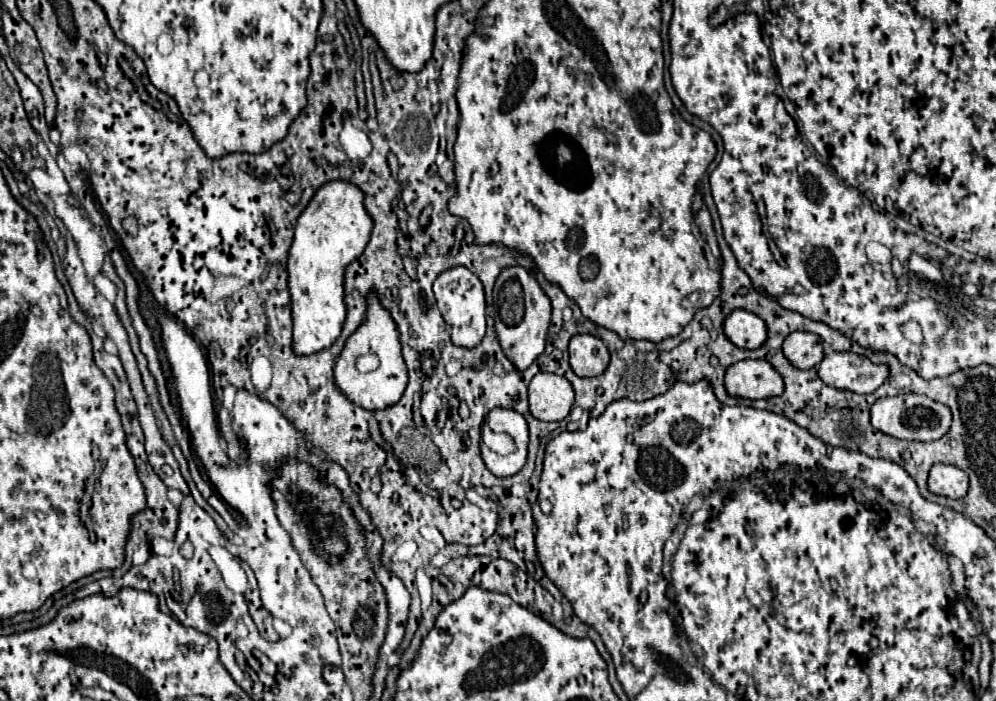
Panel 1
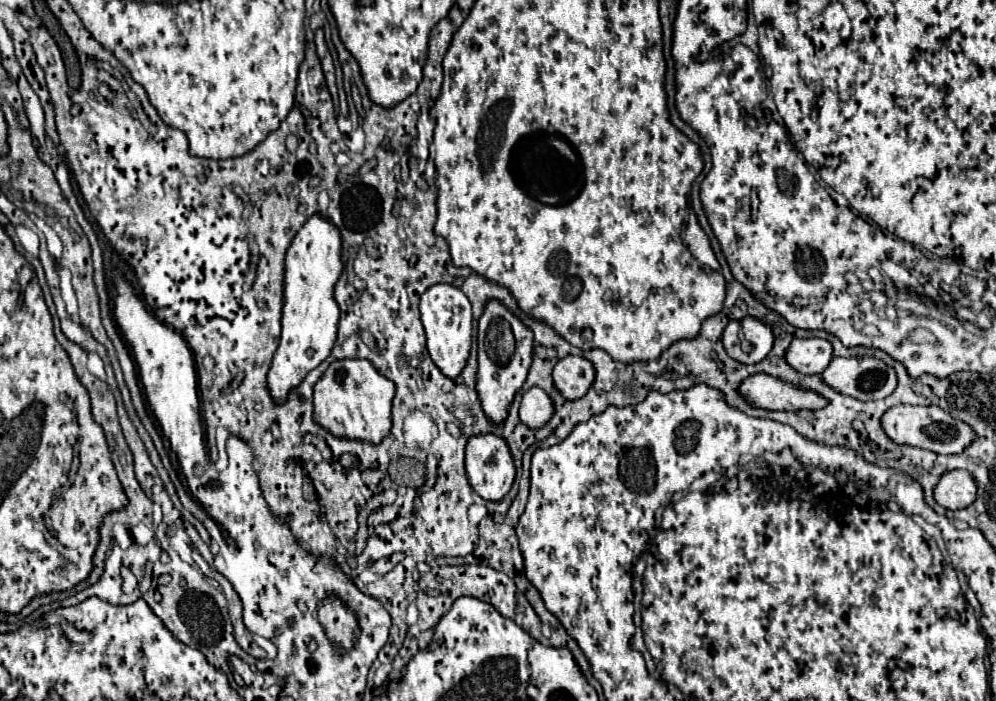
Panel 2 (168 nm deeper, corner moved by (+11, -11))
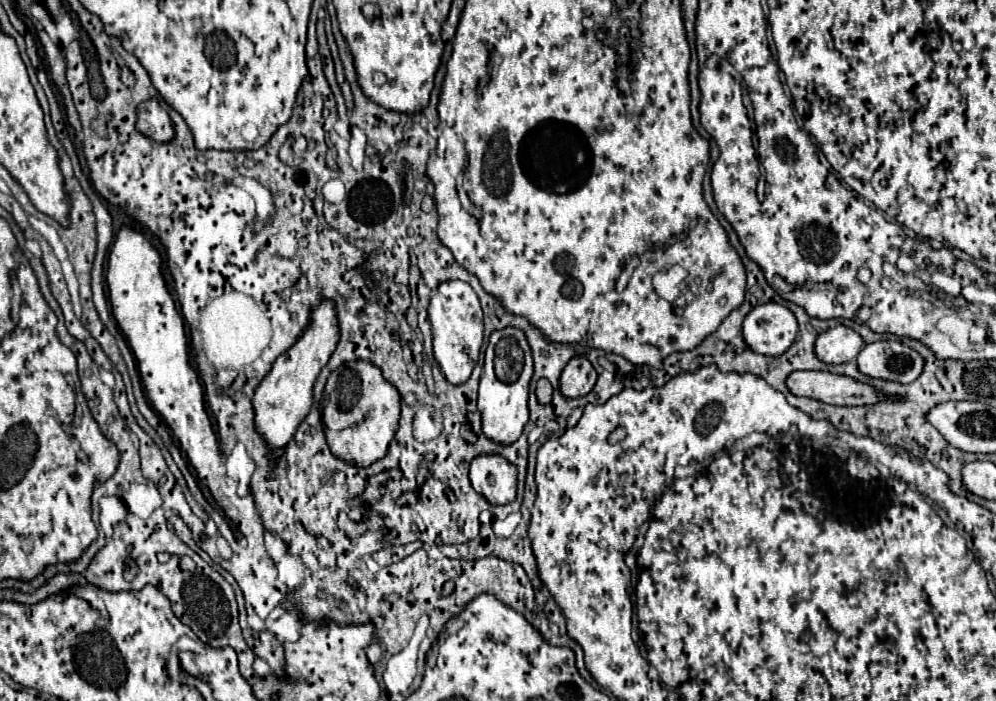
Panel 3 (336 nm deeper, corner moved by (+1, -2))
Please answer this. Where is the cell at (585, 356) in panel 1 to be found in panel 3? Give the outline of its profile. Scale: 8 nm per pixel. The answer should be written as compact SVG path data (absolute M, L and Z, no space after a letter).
M585 356L571 358L561 372L561 392L567 398L579 398L589 394L595 382L597 382L597 372Z

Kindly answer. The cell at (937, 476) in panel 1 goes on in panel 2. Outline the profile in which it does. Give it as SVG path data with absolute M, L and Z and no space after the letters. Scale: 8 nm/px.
M963 469L949 471L941 477L935 487L935 499L939 505L955 511L969 507L977 497L977 483L973 483L973 475Z

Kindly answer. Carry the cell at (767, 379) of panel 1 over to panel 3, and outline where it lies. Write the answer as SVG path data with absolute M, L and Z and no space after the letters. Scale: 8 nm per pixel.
M797 370L785 380L787 388L795 396L807 396L833 406L863 406L875 404L883 396L869 384L855 382L847 376L817 370Z

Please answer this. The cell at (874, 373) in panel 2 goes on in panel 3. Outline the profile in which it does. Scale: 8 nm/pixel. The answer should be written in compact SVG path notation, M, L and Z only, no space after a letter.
M891 340L867 344L855 362L859 372L865 376L899 384L913 382L923 370L923 358L915 350Z

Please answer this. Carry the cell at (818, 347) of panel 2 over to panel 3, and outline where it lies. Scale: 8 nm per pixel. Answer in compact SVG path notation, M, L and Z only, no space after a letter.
M835 326L821 332L815 340L815 354L825 364L843 364L855 360L863 348L863 340L847 326Z

